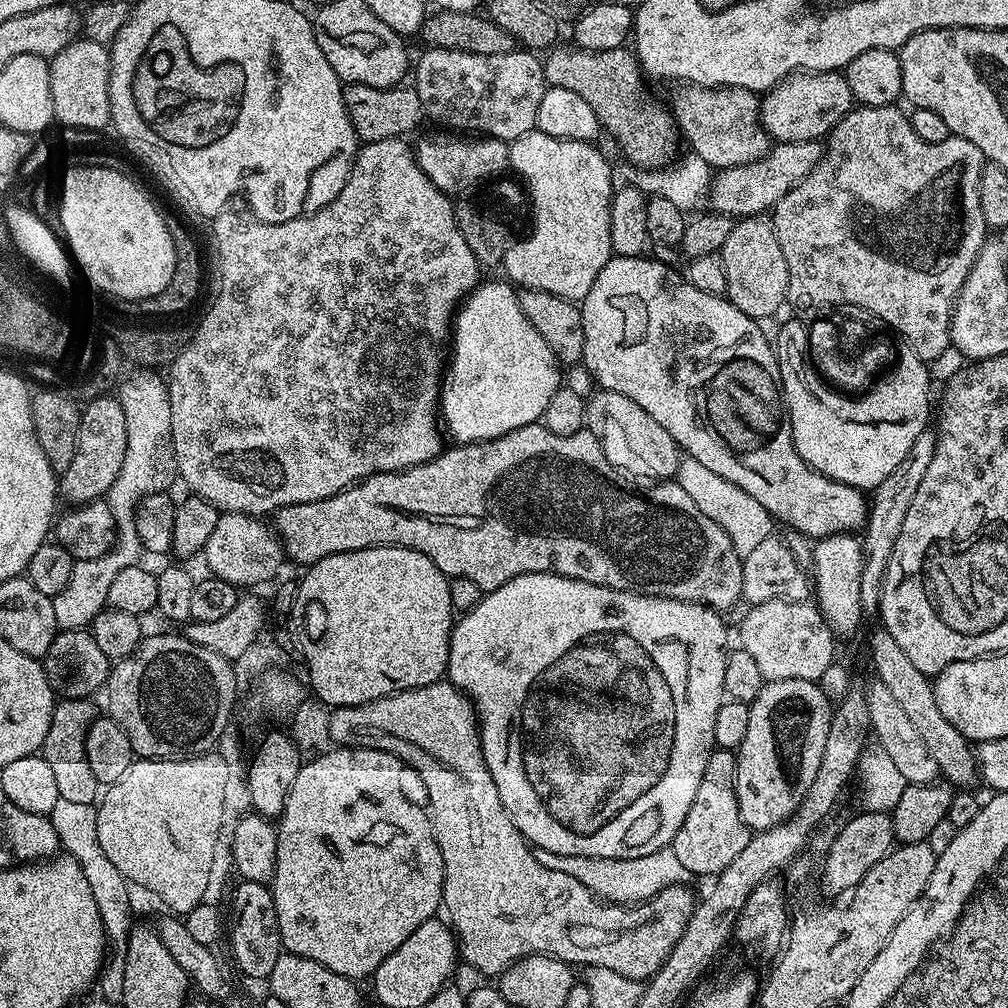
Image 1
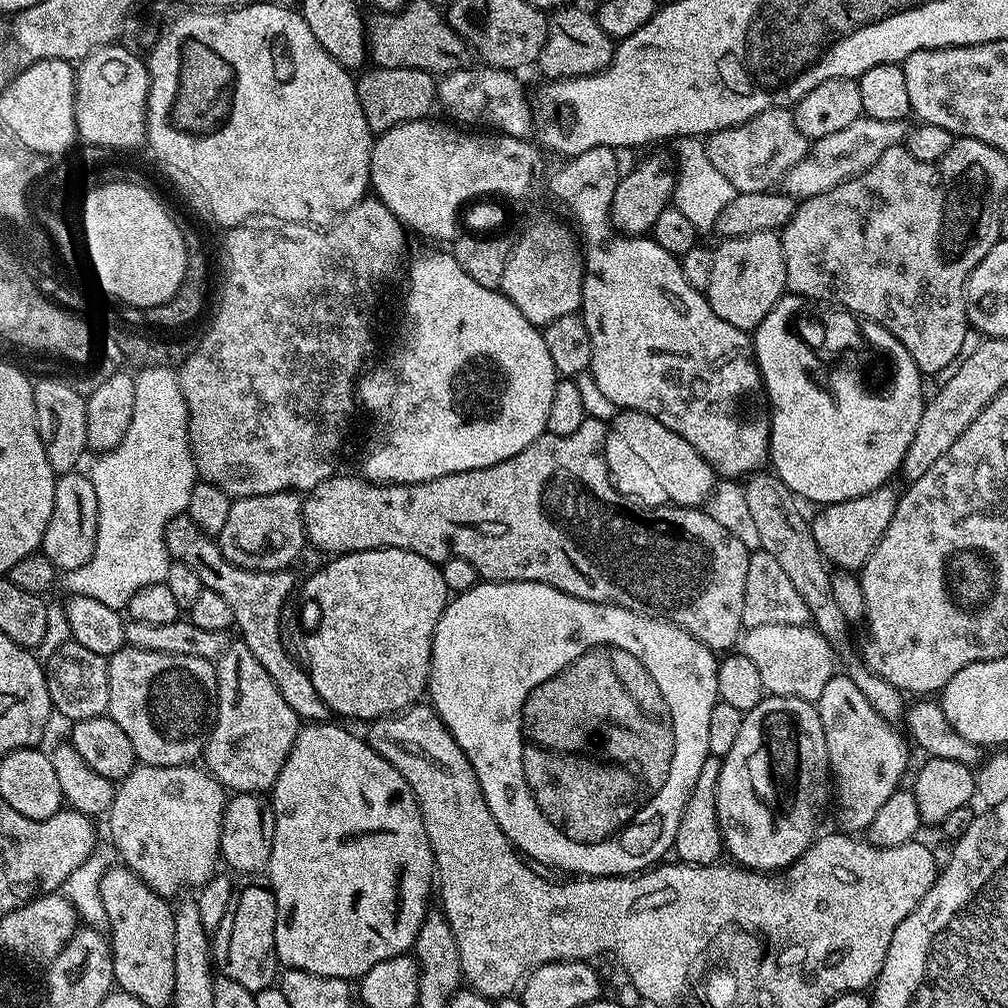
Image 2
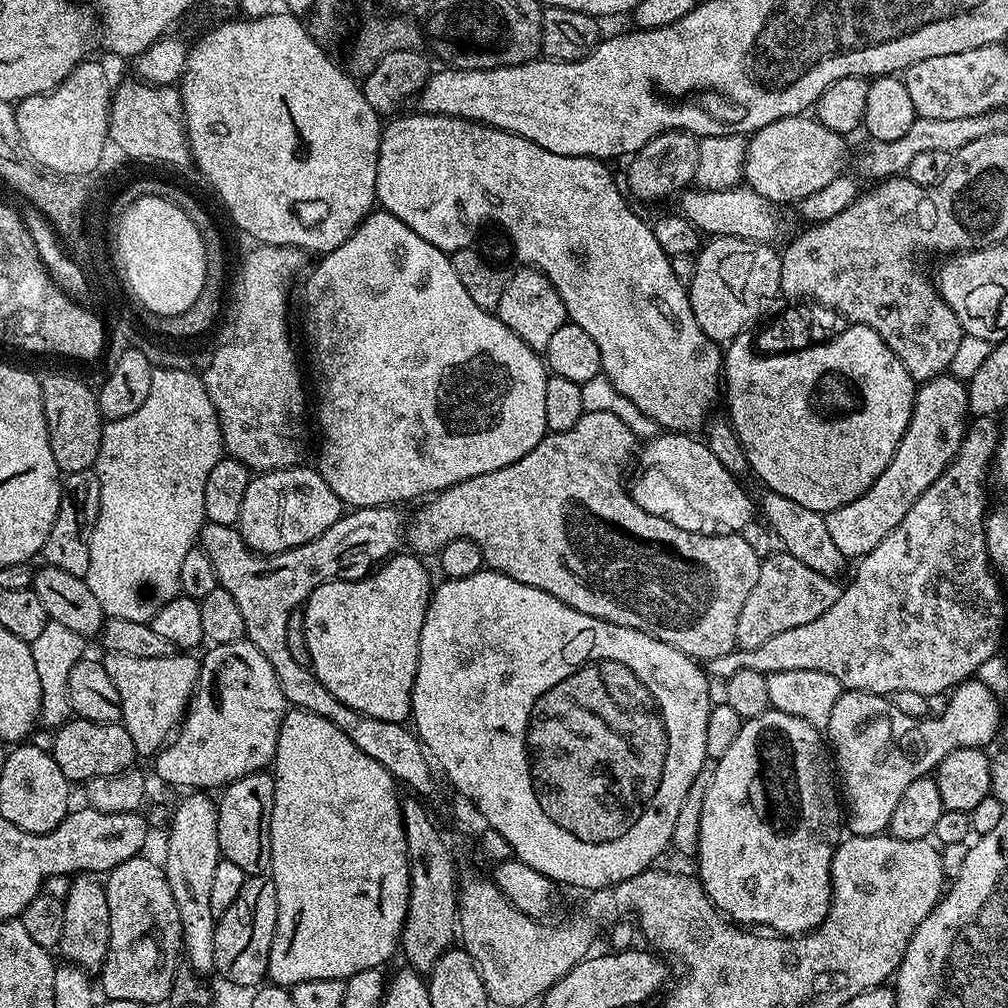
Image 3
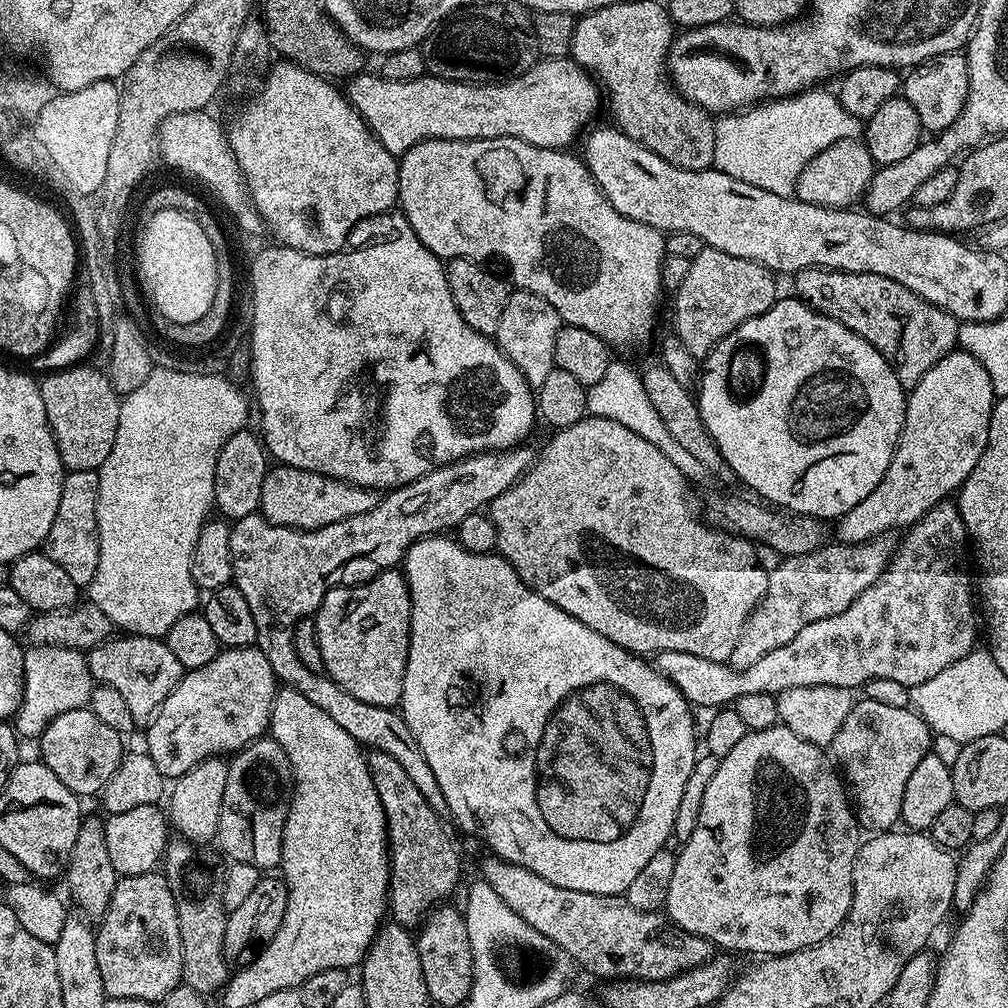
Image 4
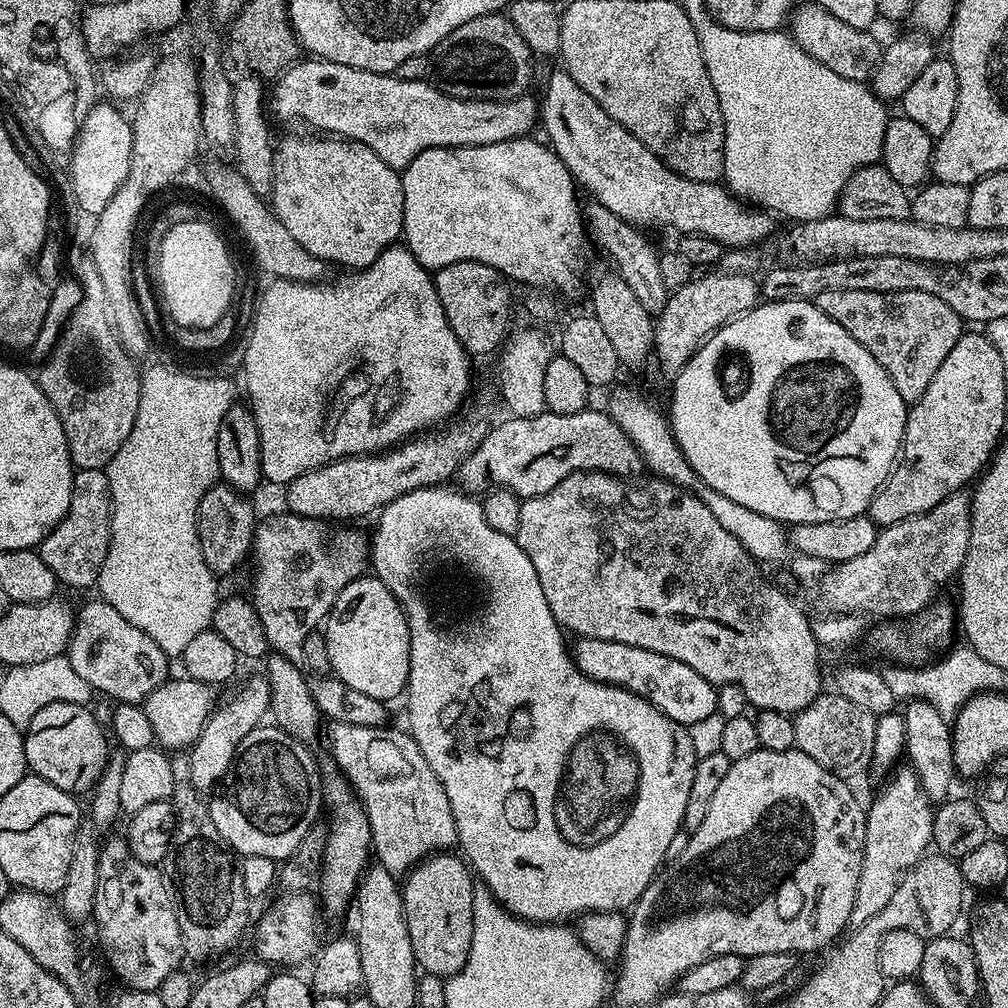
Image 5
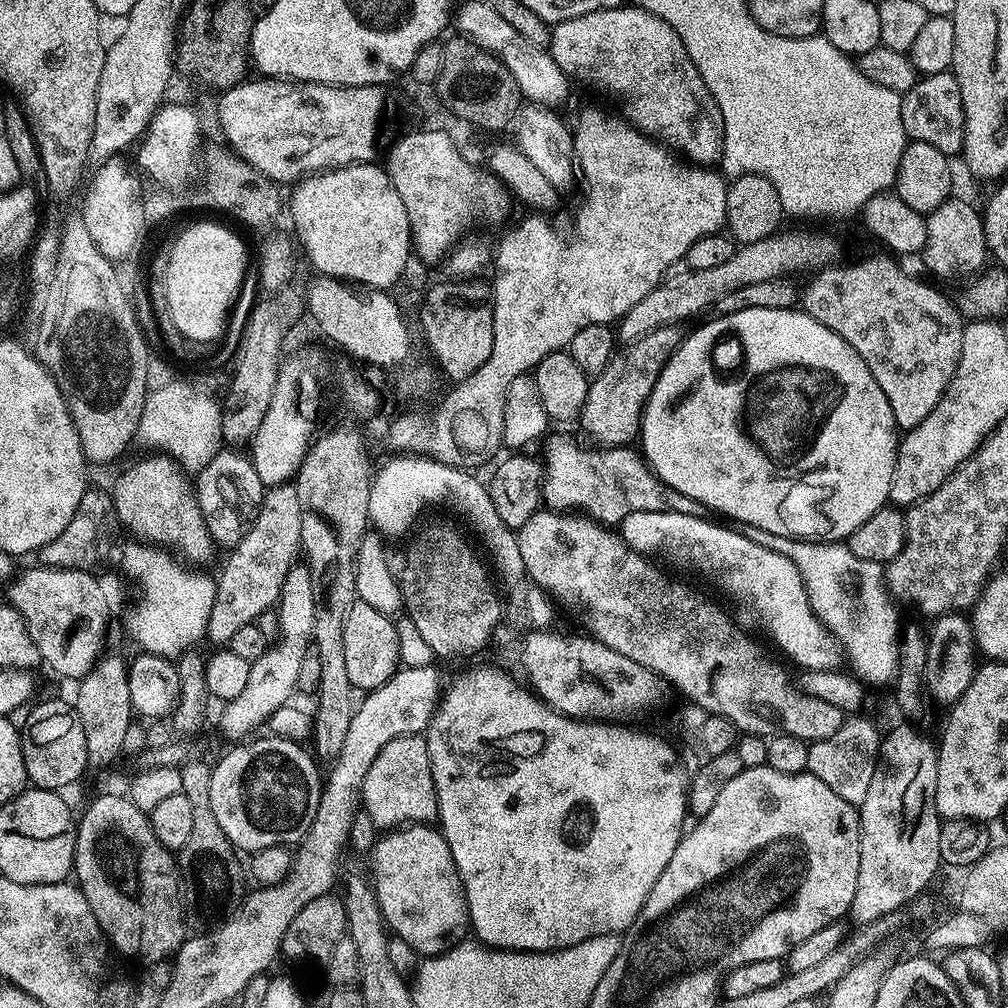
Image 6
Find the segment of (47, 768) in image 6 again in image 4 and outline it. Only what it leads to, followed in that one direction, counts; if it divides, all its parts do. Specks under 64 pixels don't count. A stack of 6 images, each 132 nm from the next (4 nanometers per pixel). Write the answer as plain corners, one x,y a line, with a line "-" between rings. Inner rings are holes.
79,708
69,710
67,714
58,714
58,718
46,726
38,741
38,756
75,796
95,797
104,791
106,782
114,778
114,770
118,770
120,761
126,755
126,747
120,740
123,740
121,733
110,730
110,726
101,722
91,708

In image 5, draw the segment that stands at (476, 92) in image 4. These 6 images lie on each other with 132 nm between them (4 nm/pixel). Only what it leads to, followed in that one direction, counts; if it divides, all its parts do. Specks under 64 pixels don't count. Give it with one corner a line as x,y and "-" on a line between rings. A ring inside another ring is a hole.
319,58
301,59
280,73
275,84
276,89
270,92
270,108
276,111
278,119
288,124
301,120
317,133
357,140
359,144
374,150
382,162
397,170
410,166
410,162
414,162
422,150
469,148
518,140
527,137
538,124
538,100
532,94
517,96
515,100
463,100
441,92
435,83
428,80
403,80
394,74
358,70
354,66
342,66
342,62

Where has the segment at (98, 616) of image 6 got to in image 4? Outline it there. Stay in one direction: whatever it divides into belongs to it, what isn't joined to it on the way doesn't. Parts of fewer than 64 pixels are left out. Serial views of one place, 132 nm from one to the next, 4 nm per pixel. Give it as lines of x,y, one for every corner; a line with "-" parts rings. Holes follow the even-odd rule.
116,634
97,648
87,649
86,655
88,673
92,675
93,681
118,690
130,710
130,718
134,718
138,726
147,725
160,711
162,702
166,702
170,690
178,686
186,671
182,662
174,658
168,643
154,636

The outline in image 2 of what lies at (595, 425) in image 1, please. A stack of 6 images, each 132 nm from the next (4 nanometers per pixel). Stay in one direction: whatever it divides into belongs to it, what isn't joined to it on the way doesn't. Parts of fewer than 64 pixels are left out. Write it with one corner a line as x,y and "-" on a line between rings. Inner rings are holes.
620,410
607,429
604,457
608,474
616,489
629,500
649,508
700,508
712,495
718,483
717,473
686,438
666,430
658,418
650,418
645,412

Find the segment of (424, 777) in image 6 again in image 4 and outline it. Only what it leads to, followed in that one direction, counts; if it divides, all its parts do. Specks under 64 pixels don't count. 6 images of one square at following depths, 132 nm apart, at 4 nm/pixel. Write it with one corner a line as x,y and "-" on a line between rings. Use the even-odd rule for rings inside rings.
372,750
367,753
368,769
374,778
374,786
378,790
378,798
382,802
382,810
388,827
388,912
391,923
401,924
403,928
412,930
423,921
424,917
441,902
449,899
448,895
456,888
460,880
460,852
454,841
448,837
444,829
441,813
434,811
430,802
422,798
418,786
410,782
406,770
402,770
390,754

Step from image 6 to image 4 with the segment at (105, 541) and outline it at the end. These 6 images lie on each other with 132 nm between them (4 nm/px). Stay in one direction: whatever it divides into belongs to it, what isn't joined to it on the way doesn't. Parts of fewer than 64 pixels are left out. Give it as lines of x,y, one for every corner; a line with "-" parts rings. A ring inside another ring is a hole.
78,470
68,472
62,482
62,498
58,498
58,514
54,514
54,526
44,539
42,550
76,583
77,589
87,589
98,574
98,478
99,471

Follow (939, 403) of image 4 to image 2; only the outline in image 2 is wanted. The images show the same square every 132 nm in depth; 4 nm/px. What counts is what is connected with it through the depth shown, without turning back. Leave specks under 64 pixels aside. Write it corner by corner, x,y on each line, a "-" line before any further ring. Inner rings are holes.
885,486
865,496
850,498
846,502
823,505
817,511
820,513
811,517
810,523
814,540
827,563
840,570
863,568
866,558
870,558
872,548
878,546
886,526
890,526
890,518
894,518
897,499
897,489

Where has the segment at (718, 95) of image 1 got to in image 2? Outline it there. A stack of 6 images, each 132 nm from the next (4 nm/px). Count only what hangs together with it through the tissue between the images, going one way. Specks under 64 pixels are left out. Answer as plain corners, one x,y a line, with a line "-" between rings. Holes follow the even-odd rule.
771,108
738,126
712,133
707,137
704,149
710,162
714,162
714,167
726,177
726,182
730,182
730,186
734,186
737,192
767,192
775,189
783,181
785,174
794,166
798,166
798,162
802,162
810,150
810,141
802,134
802,130
798,130
796,117
789,109

